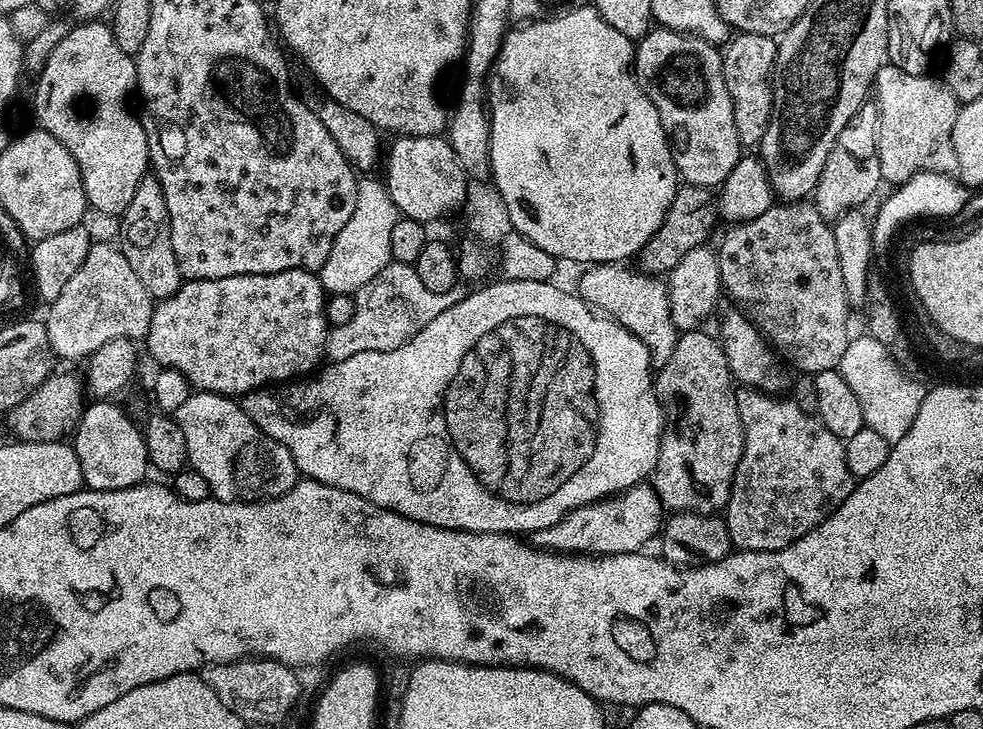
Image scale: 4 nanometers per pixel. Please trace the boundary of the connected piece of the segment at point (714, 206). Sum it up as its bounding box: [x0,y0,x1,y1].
[638,184,718,277]

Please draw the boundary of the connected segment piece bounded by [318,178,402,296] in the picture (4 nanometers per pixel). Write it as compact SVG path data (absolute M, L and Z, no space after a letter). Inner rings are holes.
M364 178L357 183L354 214L350 214L346 226L338 231L330 248L329 257L319 268L318 277L325 293L352 296L362 286L366 286L366 282L370 282L374 274L378 274L385 266L393 263L390 237L394 226L402 217L383 183L379 179L368 179L372 178Z

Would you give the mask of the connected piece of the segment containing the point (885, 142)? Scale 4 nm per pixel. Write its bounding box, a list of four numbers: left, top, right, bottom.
[874,62,958,186]

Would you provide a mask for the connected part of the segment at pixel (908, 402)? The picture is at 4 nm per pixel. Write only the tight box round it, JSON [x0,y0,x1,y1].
[838,334,925,445]

